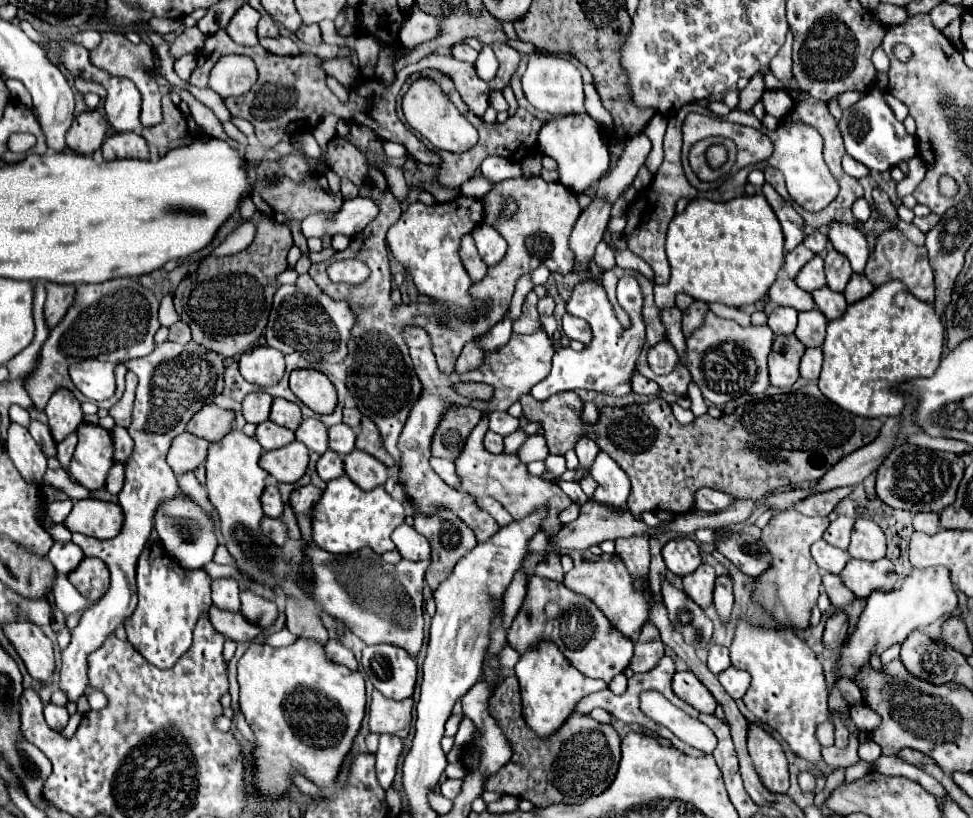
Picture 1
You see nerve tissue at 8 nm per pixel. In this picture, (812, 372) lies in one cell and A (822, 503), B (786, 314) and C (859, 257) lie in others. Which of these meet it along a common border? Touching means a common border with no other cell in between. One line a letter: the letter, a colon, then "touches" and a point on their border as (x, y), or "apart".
A: apart
B: apart
C: apart

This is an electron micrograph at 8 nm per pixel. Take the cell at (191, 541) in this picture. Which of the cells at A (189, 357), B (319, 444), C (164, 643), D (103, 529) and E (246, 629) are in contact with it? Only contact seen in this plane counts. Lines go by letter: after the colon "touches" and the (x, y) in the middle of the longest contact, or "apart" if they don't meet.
A: touches (157, 507)
B: apart
C: touches (175, 559)
D: apart
E: apart

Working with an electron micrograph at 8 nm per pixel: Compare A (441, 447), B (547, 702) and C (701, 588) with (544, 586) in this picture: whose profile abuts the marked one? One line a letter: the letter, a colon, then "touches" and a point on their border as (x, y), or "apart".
A: apart
B: touches (567, 659)
C: apart

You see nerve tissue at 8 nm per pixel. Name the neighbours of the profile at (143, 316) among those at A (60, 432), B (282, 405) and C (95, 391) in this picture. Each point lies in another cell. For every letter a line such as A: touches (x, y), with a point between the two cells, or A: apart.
A: touches (68, 389)
B: apart
C: touches (80, 361)

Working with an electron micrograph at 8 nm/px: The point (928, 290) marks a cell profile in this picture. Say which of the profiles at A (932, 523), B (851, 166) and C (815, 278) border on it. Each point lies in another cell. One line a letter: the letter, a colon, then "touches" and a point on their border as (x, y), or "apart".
A: apart
B: apart
C: apart

